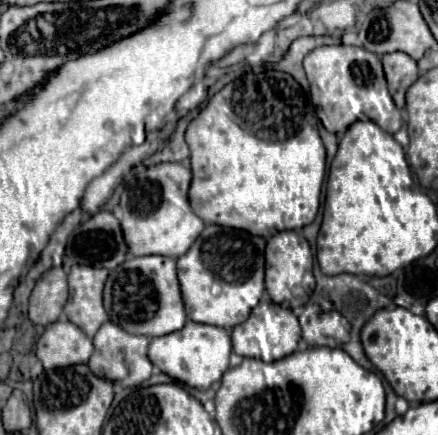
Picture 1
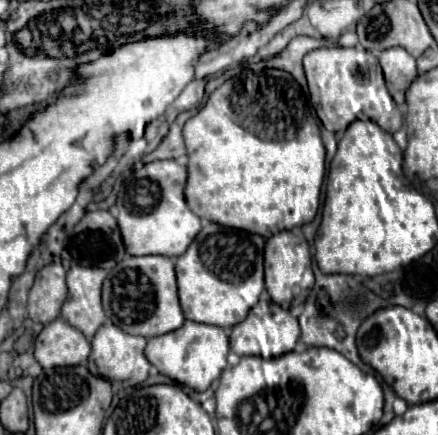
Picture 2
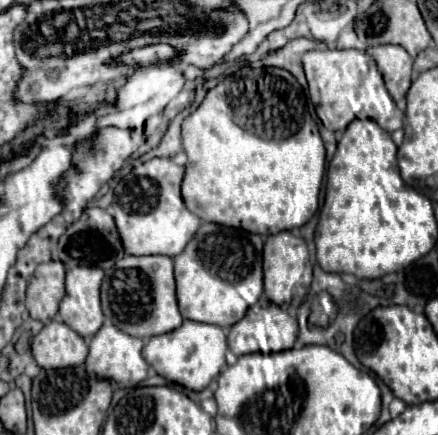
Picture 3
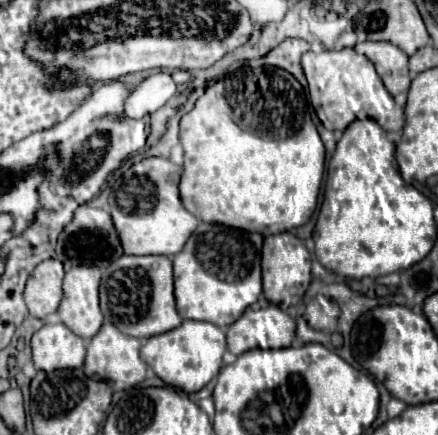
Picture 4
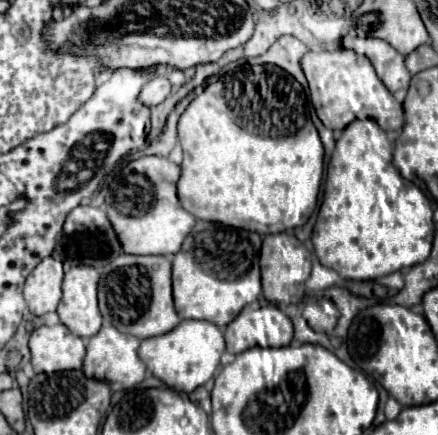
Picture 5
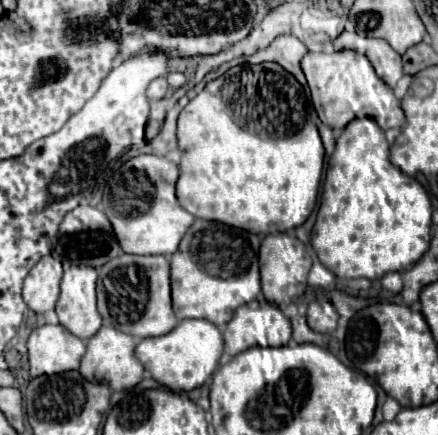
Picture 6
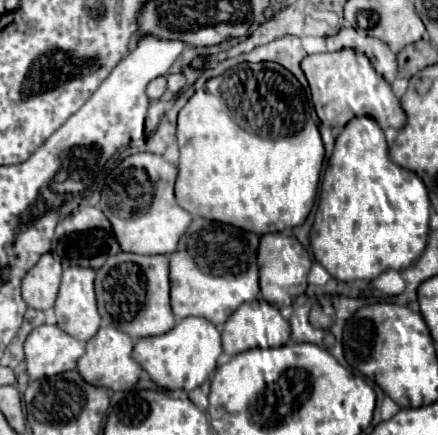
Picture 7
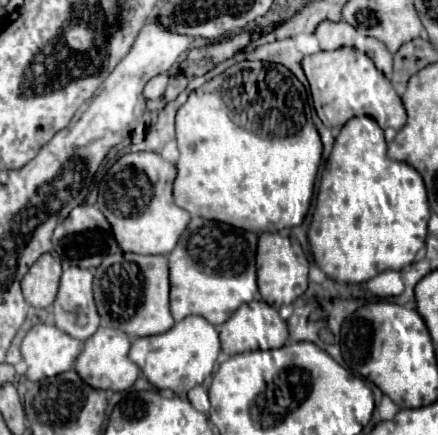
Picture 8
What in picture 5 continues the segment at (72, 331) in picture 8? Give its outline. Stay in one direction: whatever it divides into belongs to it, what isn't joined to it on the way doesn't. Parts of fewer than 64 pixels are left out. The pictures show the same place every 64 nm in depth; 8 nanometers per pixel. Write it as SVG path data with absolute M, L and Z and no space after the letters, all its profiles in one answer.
M74 266L64 274L62 282L62 300L58 304L60 322L76 336L88 340L92 338L102 324L98 310L98 270L88 266Z

